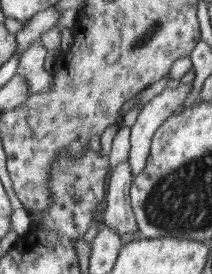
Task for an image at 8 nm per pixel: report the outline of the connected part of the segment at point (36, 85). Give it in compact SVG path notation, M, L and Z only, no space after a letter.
M38 38L28 46L19 59L17 73L29 82L32 93L46 91L54 84L53 74L44 69L46 54L48 52L45 44L41 38Z

